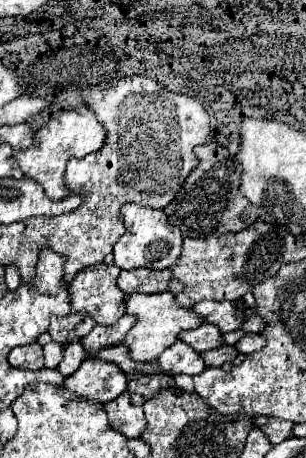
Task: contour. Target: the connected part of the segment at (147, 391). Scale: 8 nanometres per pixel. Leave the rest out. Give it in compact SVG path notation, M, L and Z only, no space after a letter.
M154 373L154 375L138 375L128 383L130 391L130 401L132 405L144 405L148 403L156 393L160 393L166 387L172 387L174 379L164 375L164 373Z

